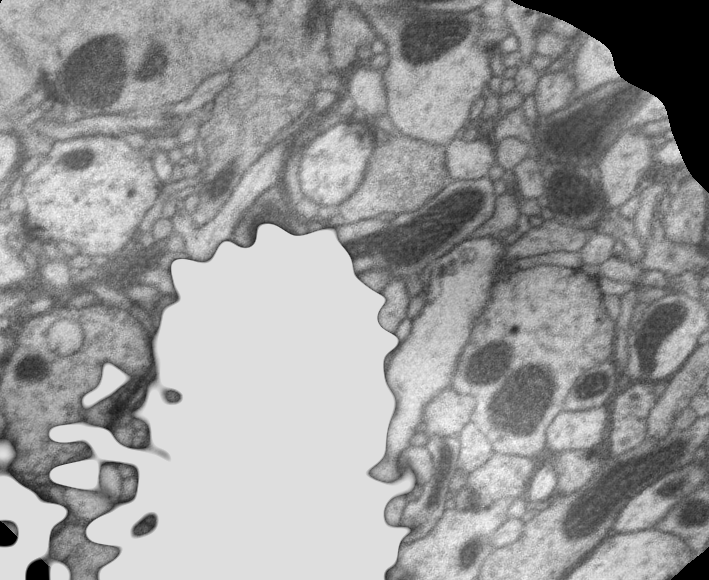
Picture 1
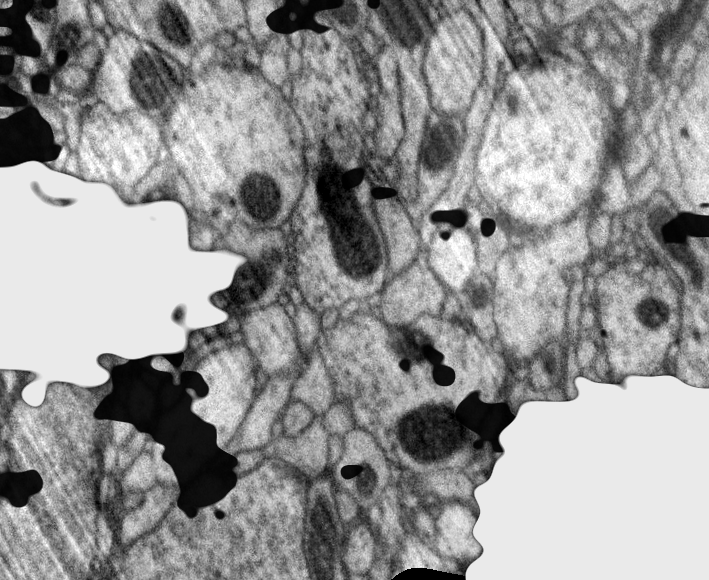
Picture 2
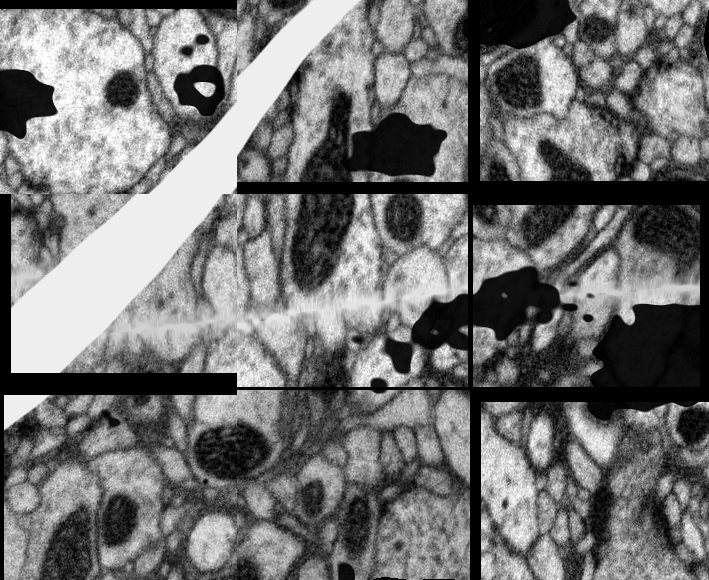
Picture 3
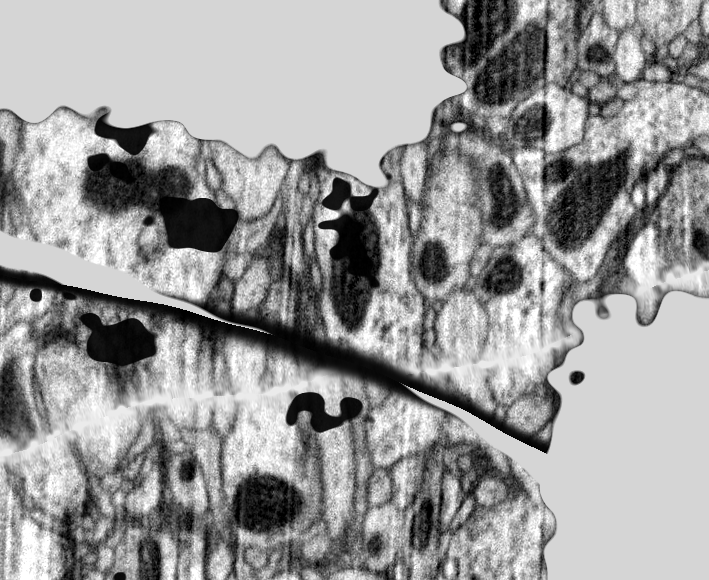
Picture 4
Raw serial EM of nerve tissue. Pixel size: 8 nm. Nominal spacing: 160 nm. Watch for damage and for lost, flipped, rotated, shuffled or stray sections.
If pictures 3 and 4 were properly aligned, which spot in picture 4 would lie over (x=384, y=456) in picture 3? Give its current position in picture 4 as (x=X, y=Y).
(x=450, y=482)

